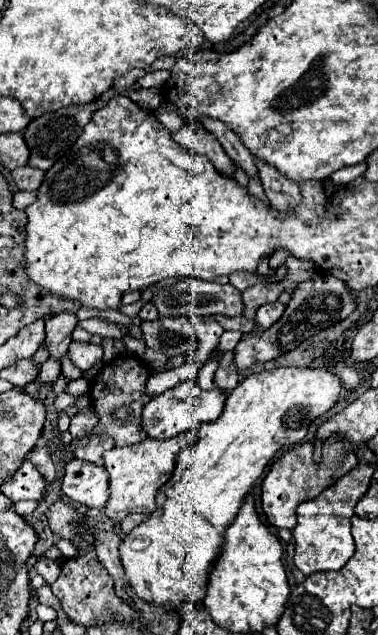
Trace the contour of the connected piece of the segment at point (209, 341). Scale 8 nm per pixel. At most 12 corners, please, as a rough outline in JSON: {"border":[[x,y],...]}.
{"border":[[214,316],[188,319],[194,324],[200,348],[192,362],[206,362],[218,346],[224,328]]}

